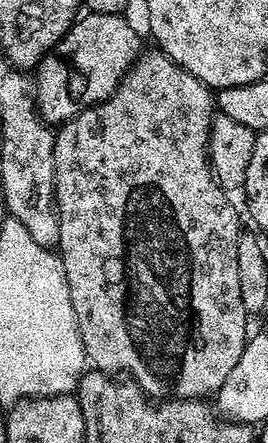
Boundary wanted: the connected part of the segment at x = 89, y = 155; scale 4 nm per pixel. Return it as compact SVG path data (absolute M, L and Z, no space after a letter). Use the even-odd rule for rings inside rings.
M161 50L143 51L138 59L134 61L134 65L128 69L125 78L120 82L120 86L112 93L110 99L100 102L91 108L84 108L77 116L66 121L57 129L54 138L54 165L56 166L56 178L54 179L54 202L58 209L58 225L60 226L60 238L56 245L57 251L62 258L62 265L66 271L66 281L68 282L68 290L72 298L72 306L76 314L76 322L78 323L78 333L82 339L82 345L86 351L86 359L97 371L107 374L125 374L134 383L141 386L143 392L155 401L169 400L196 400L206 398L217 393L218 387L224 382L224 378L228 378L228 374L235 368L236 362L240 362L240 354L244 354L246 342L248 339L248 331L246 332L246 320L248 314L244 310L244 302L240 299L240 274L236 274L236 246L240 235L240 227L238 228L238 212L234 209L234 204L229 200L227 189L222 188L218 184L214 172L210 168L210 123L214 121L216 115L216 96L211 89L206 87L204 82L200 82L200 78L196 78L192 74L188 74L188 70L184 70L176 62L169 60Z

